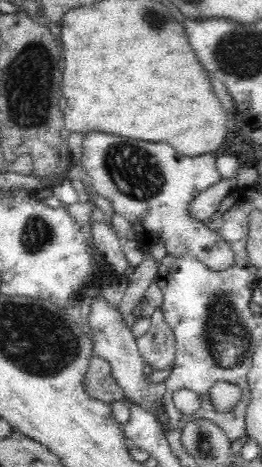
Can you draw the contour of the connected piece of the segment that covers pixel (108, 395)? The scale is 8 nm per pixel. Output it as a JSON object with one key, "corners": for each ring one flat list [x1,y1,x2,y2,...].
{"corners":[[94,355,83,382,88,395,92,395,93,399,108,404,123,399,122,390,113,376,112,366,102,357]]}

